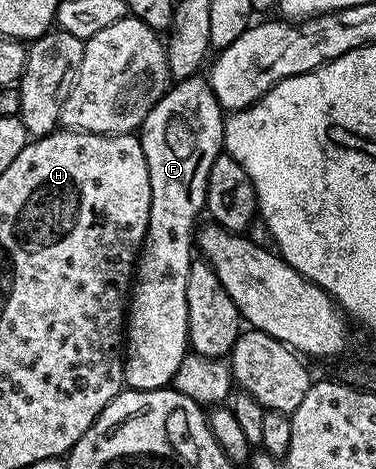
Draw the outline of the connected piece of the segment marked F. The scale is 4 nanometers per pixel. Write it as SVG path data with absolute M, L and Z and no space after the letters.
M196 73L168 86L166 93L157 101L157 105L153 105L153 109L149 109L149 113L143 118L141 138L145 165L149 165L151 208L149 225L137 260L133 286L129 292L129 306L125 312L123 382L133 391L157 391L166 388L177 373L182 359L189 353L185 281L189 277L189 269L193 262L193 242L197 237L199 214L202 216L207 206L209 169L224 150L225 112L219 106L210 82L201 76L202 74Z

